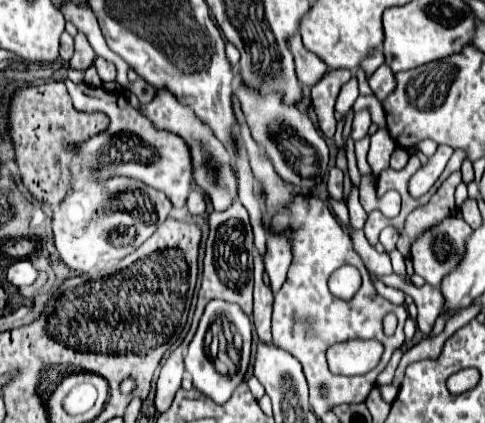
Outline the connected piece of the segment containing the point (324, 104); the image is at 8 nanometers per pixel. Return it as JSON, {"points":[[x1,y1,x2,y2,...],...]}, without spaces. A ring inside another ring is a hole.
{"points":[[338,69,338,71,328,71,322,81,312,87,311,105,318,115,320,129,324,131,326,137,334,137,336,131,336,119,334,119,334,103,340,93,340,87,350,79,350,71]]}

